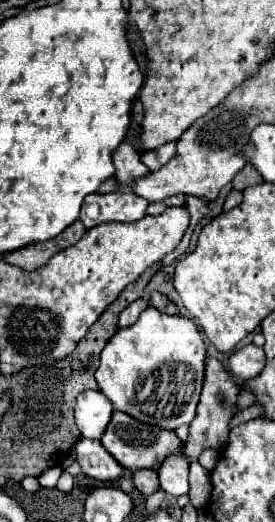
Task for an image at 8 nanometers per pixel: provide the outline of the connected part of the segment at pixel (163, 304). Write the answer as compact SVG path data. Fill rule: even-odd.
M153 291L151 293L151 301L149 301L155 309L159 309L159 311L163 311L163 313L167 313L167 315L177 315L179 311L177 311L177 307L167 299L167 297L163 297L161 293L157 293L157 291Z

